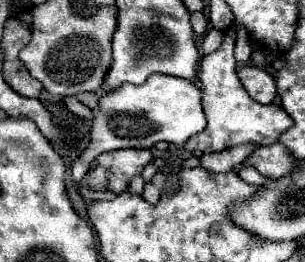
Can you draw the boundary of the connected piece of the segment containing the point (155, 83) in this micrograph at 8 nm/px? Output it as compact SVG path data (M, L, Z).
M152 73L144 85L122 83L118 89L104 93L98 105L92 109L94 119L90 127L90 143L80 153L80 159L72 163L72 181L80 185L88 165L104 151L116 149L146 149L160 141L184 145L192 135L204 131L204 111L200 103L200 87L188 79L174 75Z

